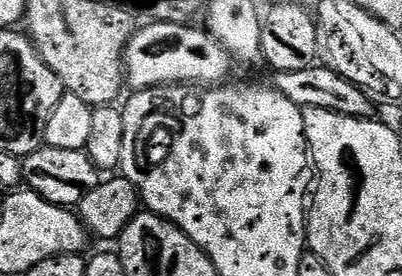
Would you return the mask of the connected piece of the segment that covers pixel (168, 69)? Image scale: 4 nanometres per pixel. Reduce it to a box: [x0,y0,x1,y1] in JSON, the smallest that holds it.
[124,22,232,89]

